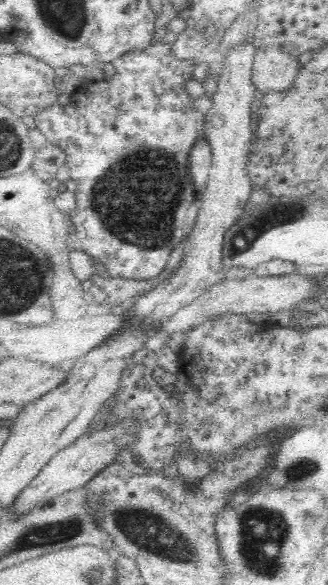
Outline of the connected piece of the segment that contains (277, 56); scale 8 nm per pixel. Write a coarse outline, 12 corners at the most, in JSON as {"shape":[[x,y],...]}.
{"shape":[[278,46],[258,47],[260,96],[292,86],[301,67]]}

